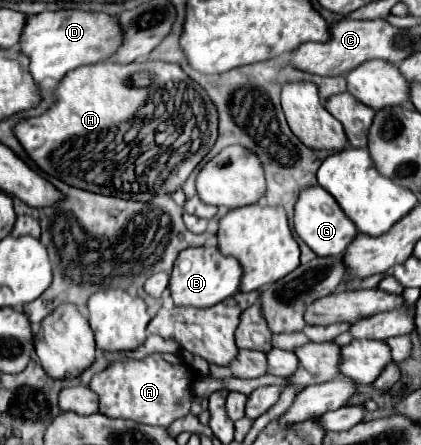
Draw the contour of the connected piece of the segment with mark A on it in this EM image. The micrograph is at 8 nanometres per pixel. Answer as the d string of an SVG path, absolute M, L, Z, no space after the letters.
M150 354L144 360L116 360L108 364L102 372L94 374L90 380L90 390L98 394L98 412L108 418L126 418L150 426L170 426L176 418L182 418L190 412L194 396L196 372L180 354Z

